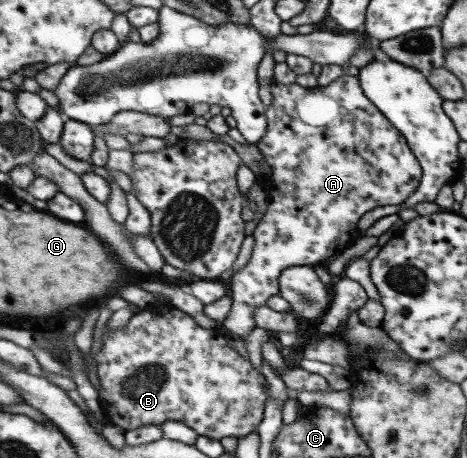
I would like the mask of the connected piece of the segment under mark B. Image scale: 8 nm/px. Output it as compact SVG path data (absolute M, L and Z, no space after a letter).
M168 304L135 311L120 329L109 331L105 327L102 347L94 359L102 386L98 399L104 419L124 431L172 420L187 425L198 436L219 440L228 436L244 437L254 432L262 419L266 399L263 375L228 346L219 330L198 326L188 314Z

